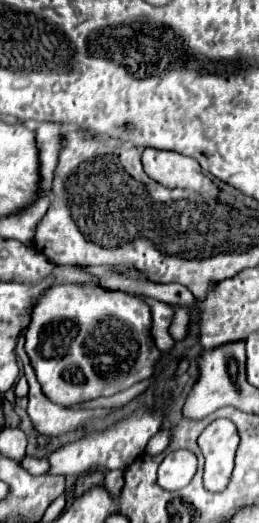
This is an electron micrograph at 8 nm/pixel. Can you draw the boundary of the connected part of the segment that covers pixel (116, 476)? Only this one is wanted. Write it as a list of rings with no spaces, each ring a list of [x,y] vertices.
[[[110,470],[104,476],[104,490],[108,490],[108,494],[112,494],[112,498],[116,498],[116,494],[120,494],[122,486],[124,486],[124,474],[120,470]]]

